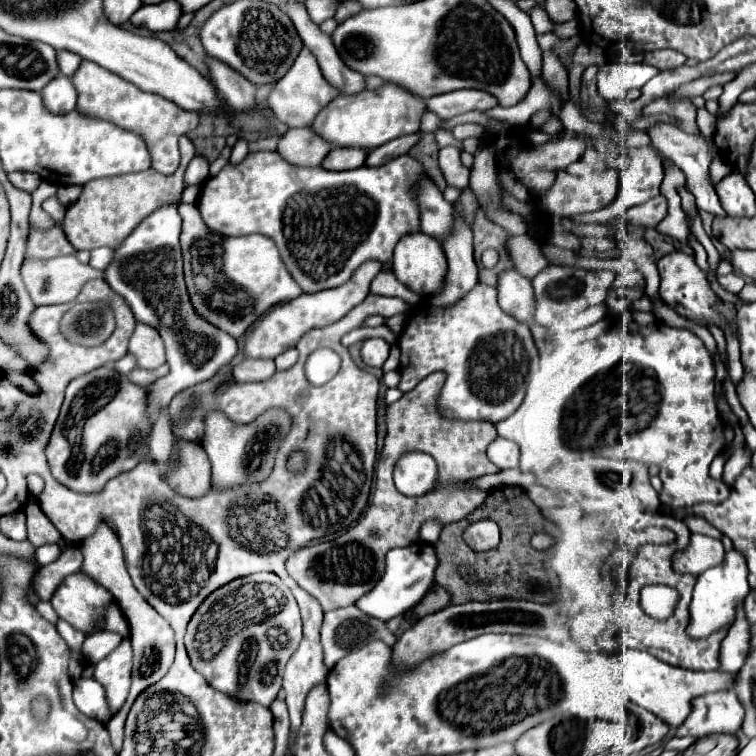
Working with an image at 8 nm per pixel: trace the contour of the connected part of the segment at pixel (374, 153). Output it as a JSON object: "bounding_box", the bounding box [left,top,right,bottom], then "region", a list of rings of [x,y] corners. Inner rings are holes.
{"bounding_box":[365,133,419,167],"region":[[[413,133],[413,135],[405,135],[405,137],[399,137],[399,139],[393,139],[393,141],[385,143],[385,145],[379,145],[377,149],[371,149],[371,151],[369,151],[365,165],[367,165],[367,167],[385,165],[387,161],[391,161],[391,159],[395,159],[395,157],[405,155],[417,141],[419,141],[419,135]]]}

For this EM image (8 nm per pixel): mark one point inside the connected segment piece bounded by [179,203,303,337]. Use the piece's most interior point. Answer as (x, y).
(233, 280)

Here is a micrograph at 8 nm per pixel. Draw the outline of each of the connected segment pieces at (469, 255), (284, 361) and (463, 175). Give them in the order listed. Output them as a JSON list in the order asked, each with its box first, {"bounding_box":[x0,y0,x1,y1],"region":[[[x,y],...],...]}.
[{"bounding_box":[429,203,479,307],"region":[[[455,203],[457,211],[457,229],[453,235],[445,241],[445,255],[449,263],[449,275],[447,275],[447,287],[429,299],[433,307],[451,307],[457,301],[461,301],[477,283],[479,283],[479,267],[473,259],[473,235],[469,225],[463,219],[461,209]]]},{"bounding_box":[275,349,295,369],"region":[[[287,349],[285,353],[275,357],[275,365],[277,369],[289,369],[295,363],[295,349]]]},{"bounding_box":[439,147,469,191],"region":[[[455,147],[439,149],[439,165],[445,175],[447,185],[457,187],[461,191],[469,185],[469,169],[461,163],[459,149],[455,149]]]}]

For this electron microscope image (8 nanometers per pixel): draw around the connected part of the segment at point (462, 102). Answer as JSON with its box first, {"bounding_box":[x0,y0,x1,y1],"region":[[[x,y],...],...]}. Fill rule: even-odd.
{"bounding_box":[425,89,497,119],"region":[[[457,89],[457,91],[429,97],[429,99],[425,99],[425,105],[429,111],[439,115],[439,119],[451,119],[451,117],[467,113],[467,111],[491,109],[497,105],[497,99],[493,99],[493,95],[489,95],[487,91]]]}

